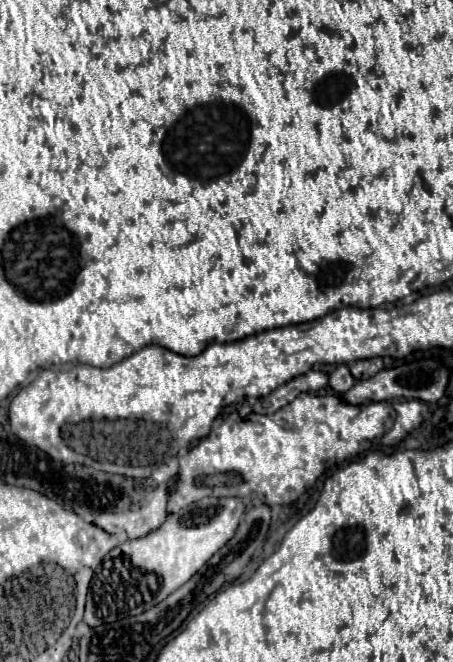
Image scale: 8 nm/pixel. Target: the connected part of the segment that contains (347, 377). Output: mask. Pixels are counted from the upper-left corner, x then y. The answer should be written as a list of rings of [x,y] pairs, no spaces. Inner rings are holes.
[[[345,364],[337,366],[331,376],[329,376],[329,386],[335,394],[343,394],[345,390],[349,390],[355,384],[355,378],[349,374],[349,368]]]

